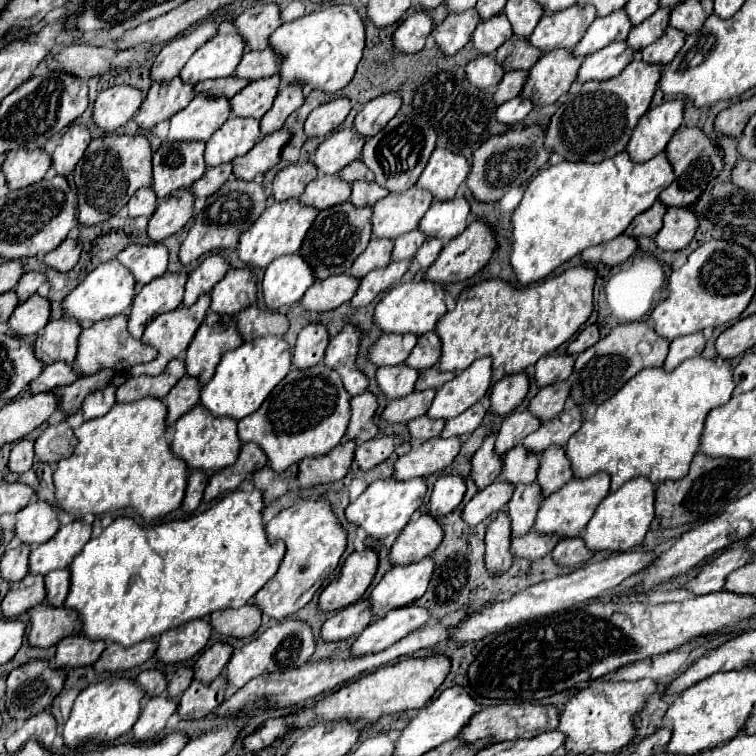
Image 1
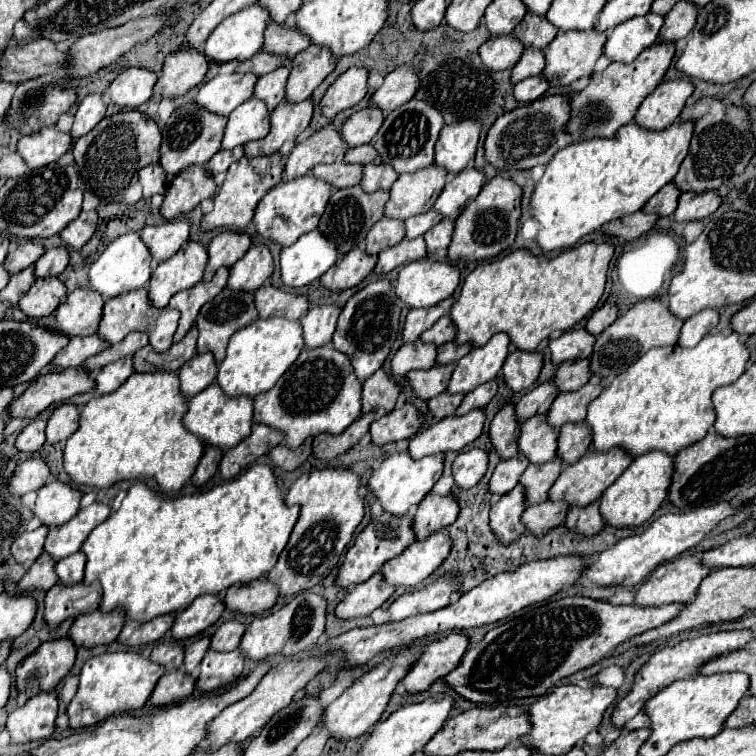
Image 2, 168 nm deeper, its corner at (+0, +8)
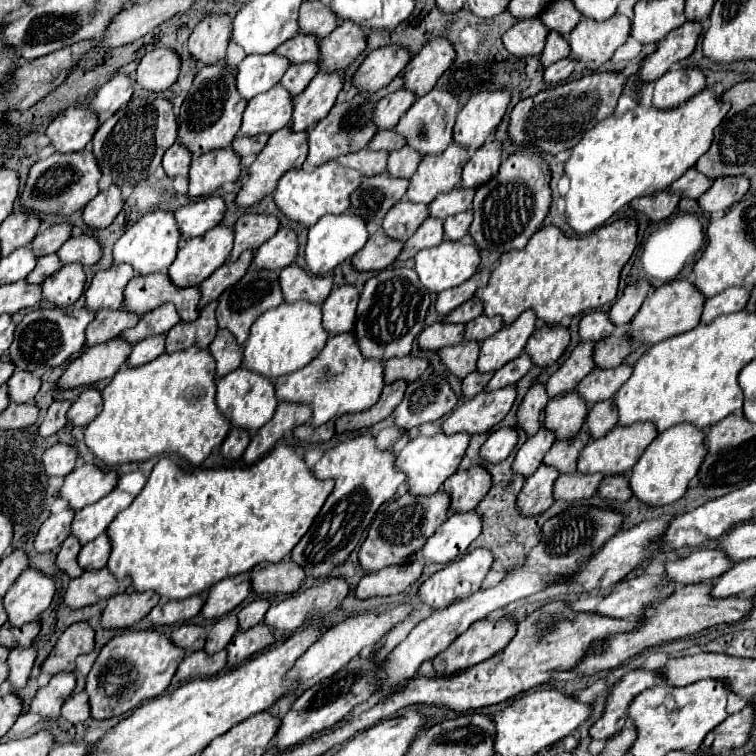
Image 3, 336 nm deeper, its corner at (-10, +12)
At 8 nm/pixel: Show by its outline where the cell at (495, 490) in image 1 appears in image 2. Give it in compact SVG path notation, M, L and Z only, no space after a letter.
M518 454L508 460L500 460L500 464L496 466L496 470L490 478L490 492L498 494L498 496L504 496L506 492L510 492L518 484L518 480L528 464L530 462L524 454Z

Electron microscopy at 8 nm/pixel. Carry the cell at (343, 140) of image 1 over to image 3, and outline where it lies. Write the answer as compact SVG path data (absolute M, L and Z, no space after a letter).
M396 90L394 94L384 96L382 100L376 102L374 114L372 114L372 124L376 126L378 132L382 130L392 130L400 116L414 104L414 94L410 90Z

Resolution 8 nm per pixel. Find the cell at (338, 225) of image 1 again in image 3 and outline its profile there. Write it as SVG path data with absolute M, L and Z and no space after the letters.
M386 172L364 178L350 196L350 210L356 216L362 216L370 232L374 232L376 228L380 228L386 212L404 198L408 184L408 180L392 178Z

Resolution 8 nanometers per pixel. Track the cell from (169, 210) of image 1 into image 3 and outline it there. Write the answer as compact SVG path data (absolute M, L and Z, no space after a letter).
M214 150L192 160L188 174L188 198L210 196L240 176L240 158L232 150Z

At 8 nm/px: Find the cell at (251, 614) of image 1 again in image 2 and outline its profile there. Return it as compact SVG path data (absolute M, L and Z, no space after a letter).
M266 576L252 580L252 584L236 584L226 592L226 608L244 614L260 614L264 610L270 610L276 600L278 586L272 584Z

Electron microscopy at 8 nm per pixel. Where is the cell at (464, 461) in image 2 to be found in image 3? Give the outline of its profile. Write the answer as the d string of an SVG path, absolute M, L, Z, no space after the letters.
M500 428L500 430L492 432L488 436L488 440L482 444L480 458L486 464L494 464L494 462L498 464L498 462L508 458L508 454L512 452L516 440L518 440L518 436L516 436L514 428Z

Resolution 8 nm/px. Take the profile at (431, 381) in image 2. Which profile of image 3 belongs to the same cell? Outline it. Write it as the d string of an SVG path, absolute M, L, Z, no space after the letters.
M462 342L458 346L438 350L438 356L450 374L454 374L456 378L466 378L470 372L476 370L478 350L480 342Z

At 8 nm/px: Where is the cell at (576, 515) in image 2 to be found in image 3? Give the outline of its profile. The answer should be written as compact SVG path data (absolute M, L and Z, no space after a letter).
M610 476L604 478L598 486L598 496L602 500L618 500L618 502L626 502L630 498L630 488L628 488L628 480L624 476Z

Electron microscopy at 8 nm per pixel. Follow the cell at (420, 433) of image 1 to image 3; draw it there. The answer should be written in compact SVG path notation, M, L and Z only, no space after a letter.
M480 372L468 374L462 380L462 398L472 398L472 396L480 394L490 378L492 378L492 374L480 374Z

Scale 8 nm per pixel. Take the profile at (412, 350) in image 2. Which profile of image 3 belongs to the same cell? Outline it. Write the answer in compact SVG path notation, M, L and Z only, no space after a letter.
M436 322L432 326L428 326L426 330L422 330L422 334L418 336L418 346L420 350L440 350L446 346L454 346L462 342L462 334L464 334L464 326L462 324L442 324Z

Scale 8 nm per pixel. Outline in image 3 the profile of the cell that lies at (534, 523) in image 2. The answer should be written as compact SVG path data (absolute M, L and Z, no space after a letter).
M560 474L558 480L554 482L554 500L566 500L566 502L576 502L576 500L584 500L590 498L600 480L604 476L602 474Z

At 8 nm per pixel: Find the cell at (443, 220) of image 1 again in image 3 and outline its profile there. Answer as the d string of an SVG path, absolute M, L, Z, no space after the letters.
M488 140L480 150L476 150L462 170L460 188L480 188L488 180L492 180L492 176L496 176L500 168L500 154L502 148L496 140Z

